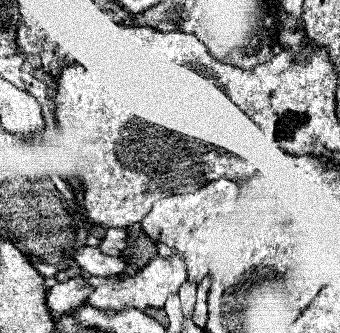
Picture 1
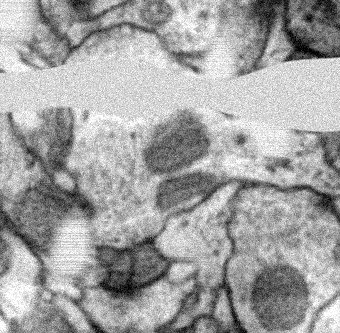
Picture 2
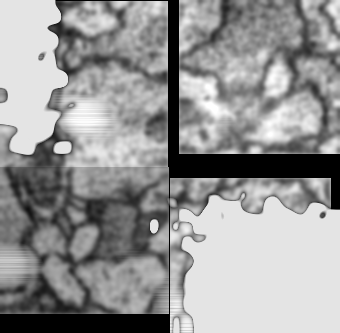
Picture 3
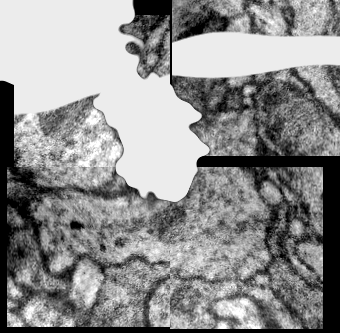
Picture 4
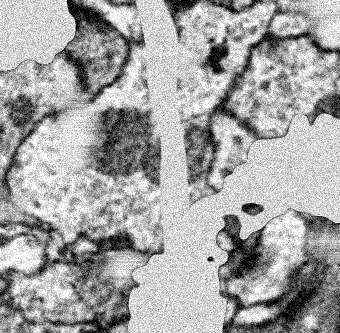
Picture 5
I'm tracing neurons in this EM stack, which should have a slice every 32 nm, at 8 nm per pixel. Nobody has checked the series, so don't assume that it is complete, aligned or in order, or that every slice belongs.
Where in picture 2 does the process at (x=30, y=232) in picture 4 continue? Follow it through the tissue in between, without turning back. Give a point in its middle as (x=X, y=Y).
(x=335, y=139)

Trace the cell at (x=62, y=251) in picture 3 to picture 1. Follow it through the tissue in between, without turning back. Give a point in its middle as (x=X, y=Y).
(x=67, y=294)

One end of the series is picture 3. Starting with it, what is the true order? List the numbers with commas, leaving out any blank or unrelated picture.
3, 4, 2, 5, 1

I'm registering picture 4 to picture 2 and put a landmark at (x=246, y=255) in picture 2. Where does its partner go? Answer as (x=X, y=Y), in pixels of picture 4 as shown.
(x=101, y=130)

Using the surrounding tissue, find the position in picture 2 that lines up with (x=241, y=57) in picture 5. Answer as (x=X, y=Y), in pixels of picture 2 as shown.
(x=293, y=183)

